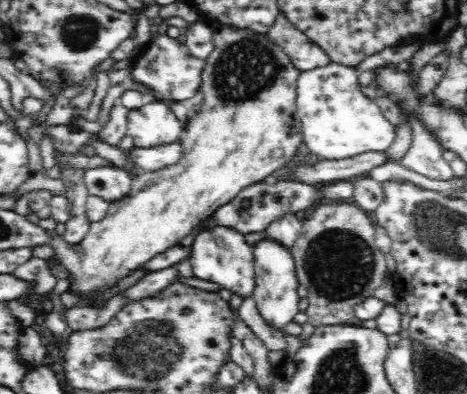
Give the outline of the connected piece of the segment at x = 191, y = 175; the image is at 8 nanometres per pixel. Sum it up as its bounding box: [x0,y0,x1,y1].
[49,28,304,307]

